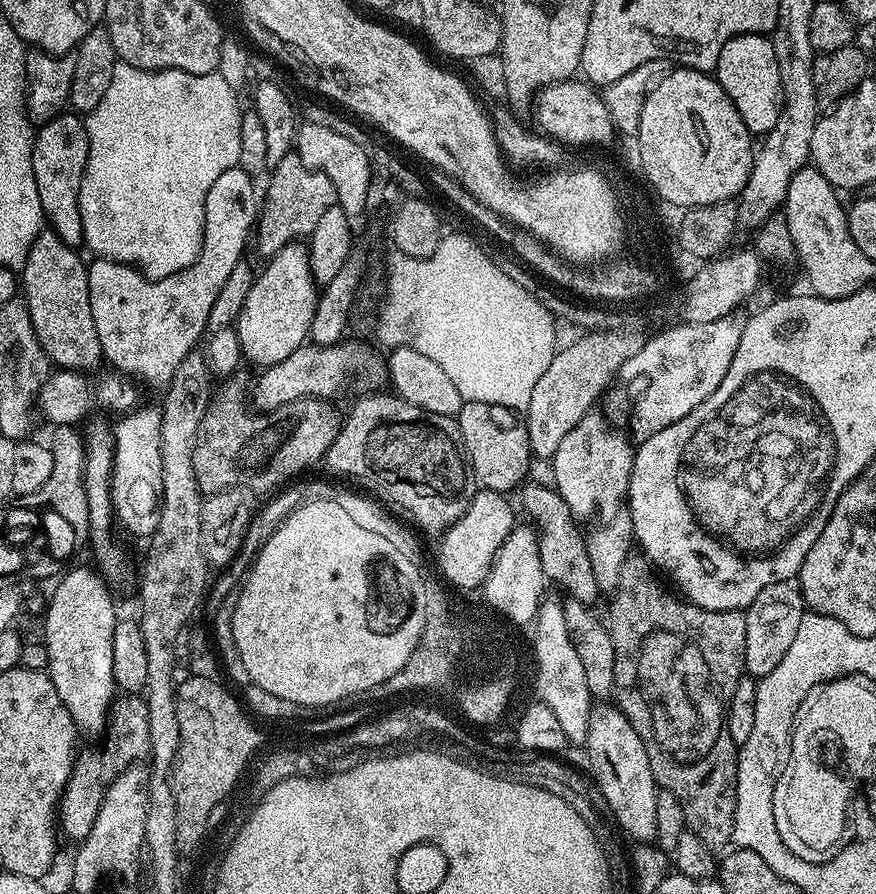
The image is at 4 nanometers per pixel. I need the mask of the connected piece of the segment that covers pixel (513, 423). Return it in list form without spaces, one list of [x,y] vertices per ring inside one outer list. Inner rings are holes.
[[[466,400],[463,401],[461,410],[454,419],[462,434],[464,454],[468,457],[471,475],[474,477],[475,483],[476,480],[480,483],[481,489],[508,494],[511,493],[511,488],[512,491],[519,489],[520,485],[529,479],[528,467],[534,463],[534,457],[530,446],[530,436],[519,411],[490,402]]]

